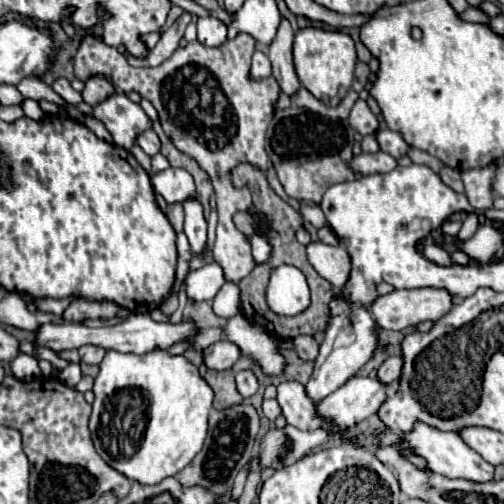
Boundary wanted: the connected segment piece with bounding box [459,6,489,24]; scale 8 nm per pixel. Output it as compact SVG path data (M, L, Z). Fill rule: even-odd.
M475 6L467 8L459 18L461 18L461 20L465 20L465 22L481 22L481 24L489 22L489 18L487 18L479 8L475 8Z

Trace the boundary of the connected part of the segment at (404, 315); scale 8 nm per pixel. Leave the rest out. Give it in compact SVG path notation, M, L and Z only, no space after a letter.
M417 288L417 290L393 290L391 294L379 296L377 302L371 306L371 314L375 316L377 324L387 330L405 330L407 326L415 326L419 322L431 320L437 322L453 308L453 298L443 288Z

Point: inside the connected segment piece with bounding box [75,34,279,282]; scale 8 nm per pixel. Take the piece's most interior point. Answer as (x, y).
(222, 132)

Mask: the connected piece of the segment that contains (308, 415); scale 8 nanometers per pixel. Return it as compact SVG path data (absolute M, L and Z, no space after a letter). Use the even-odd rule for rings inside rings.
M283 382L277 386L277 402L283 410L287 424L297 426L301 430L313 430L313 426L321 426L317 418L313 418L315 404L309 402L305 394L305 386L299 382Z

